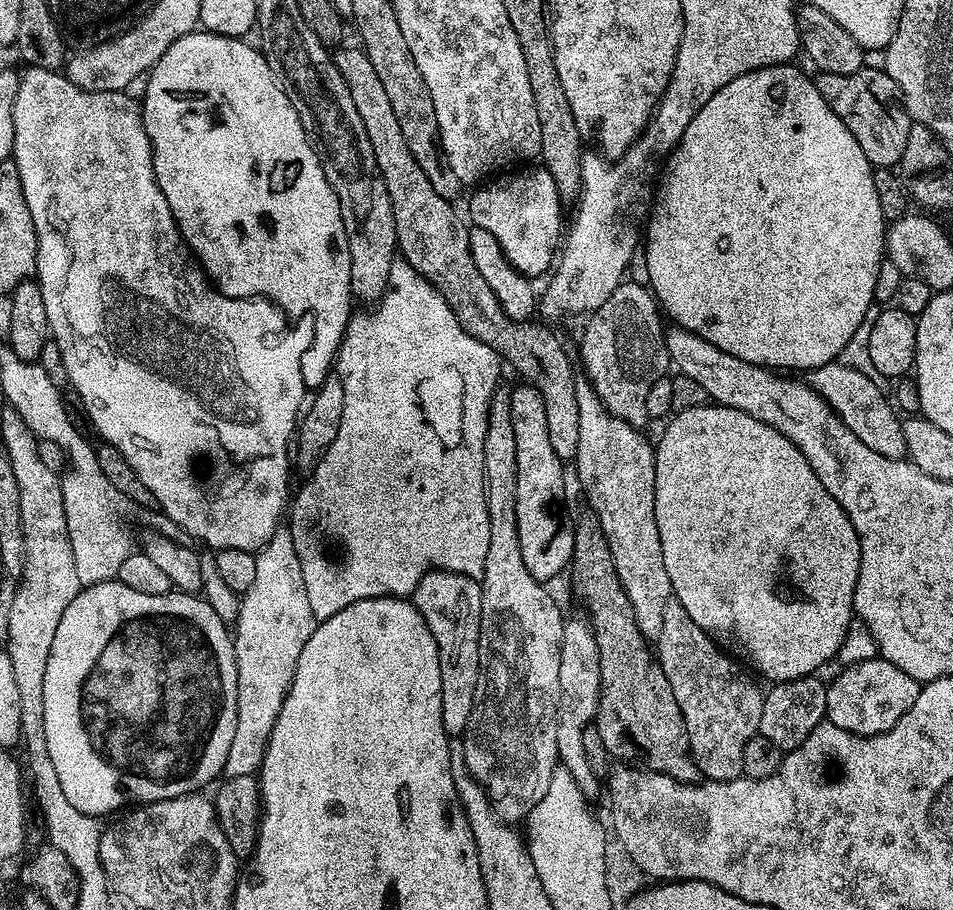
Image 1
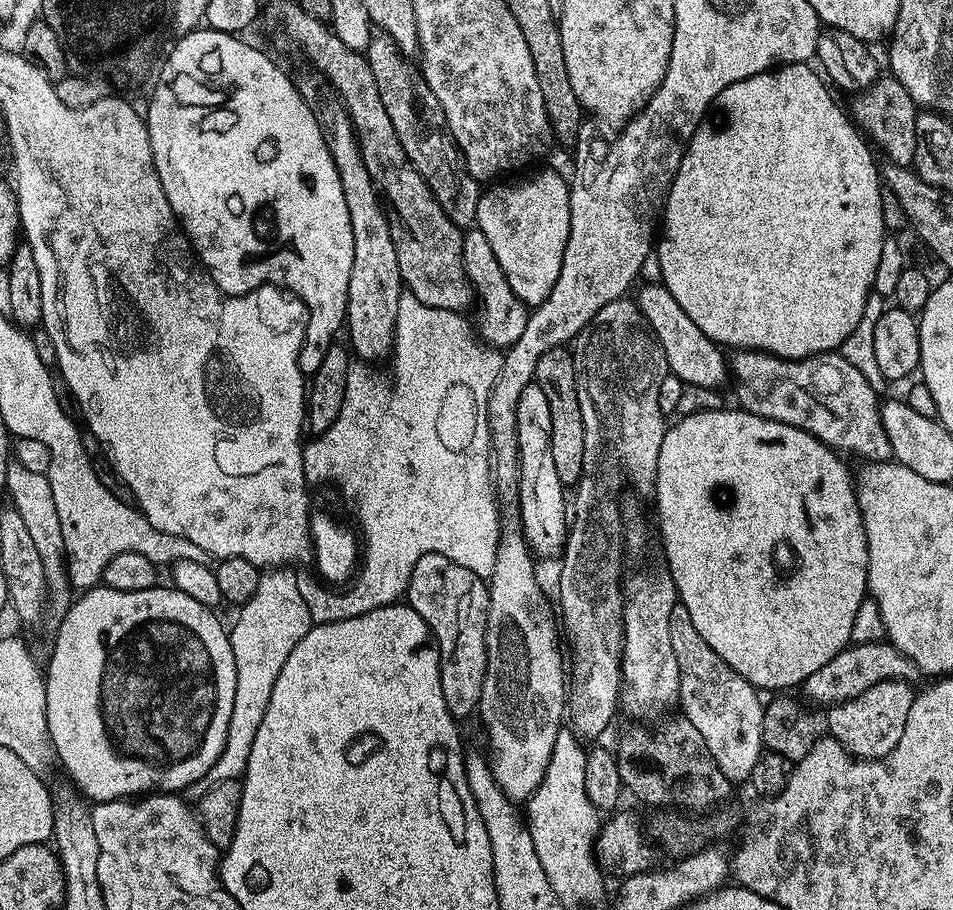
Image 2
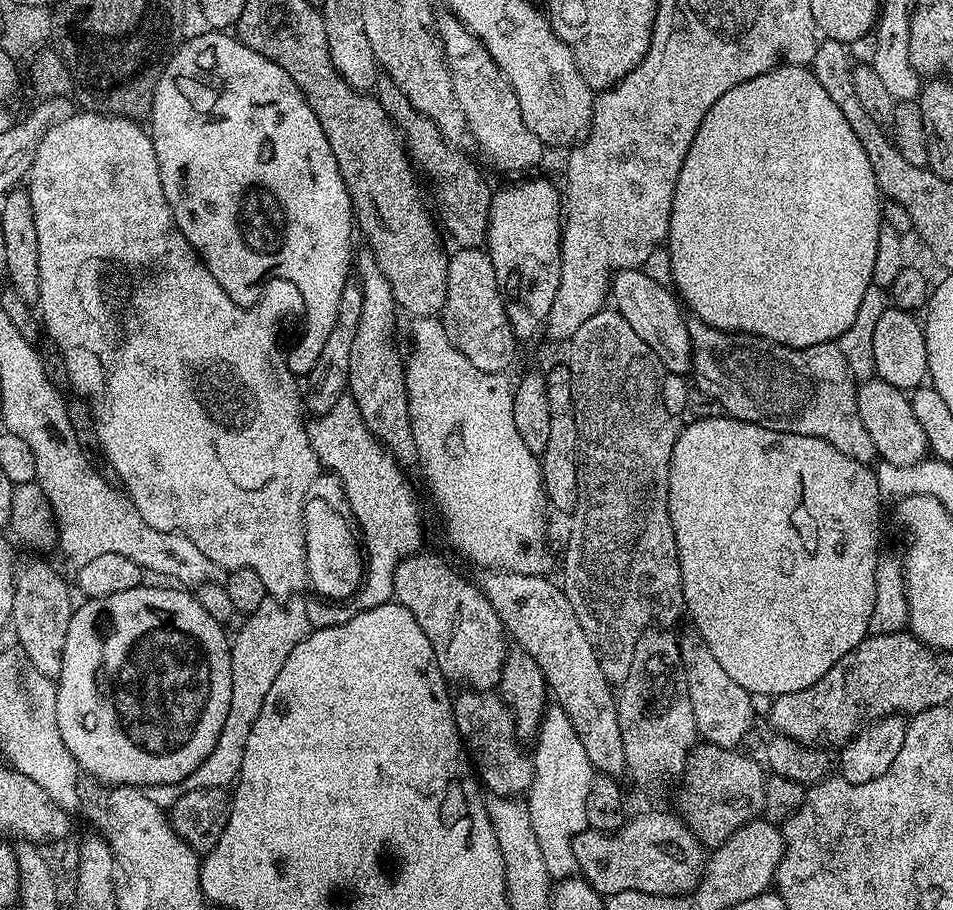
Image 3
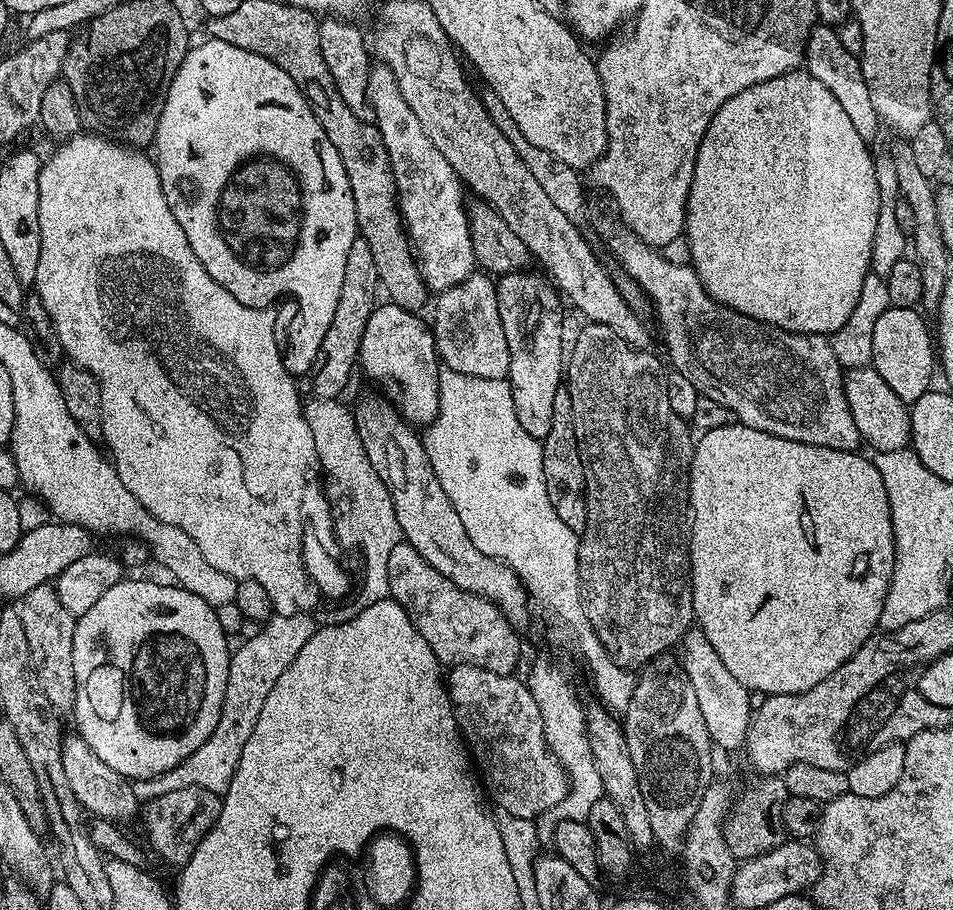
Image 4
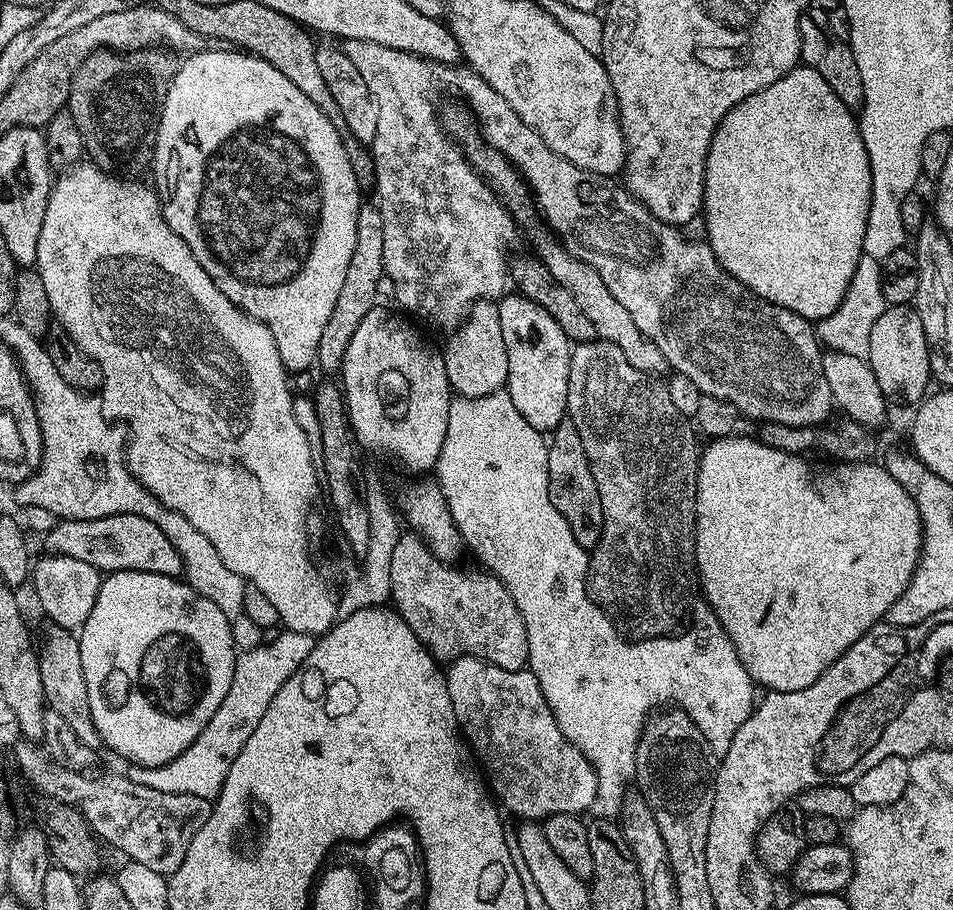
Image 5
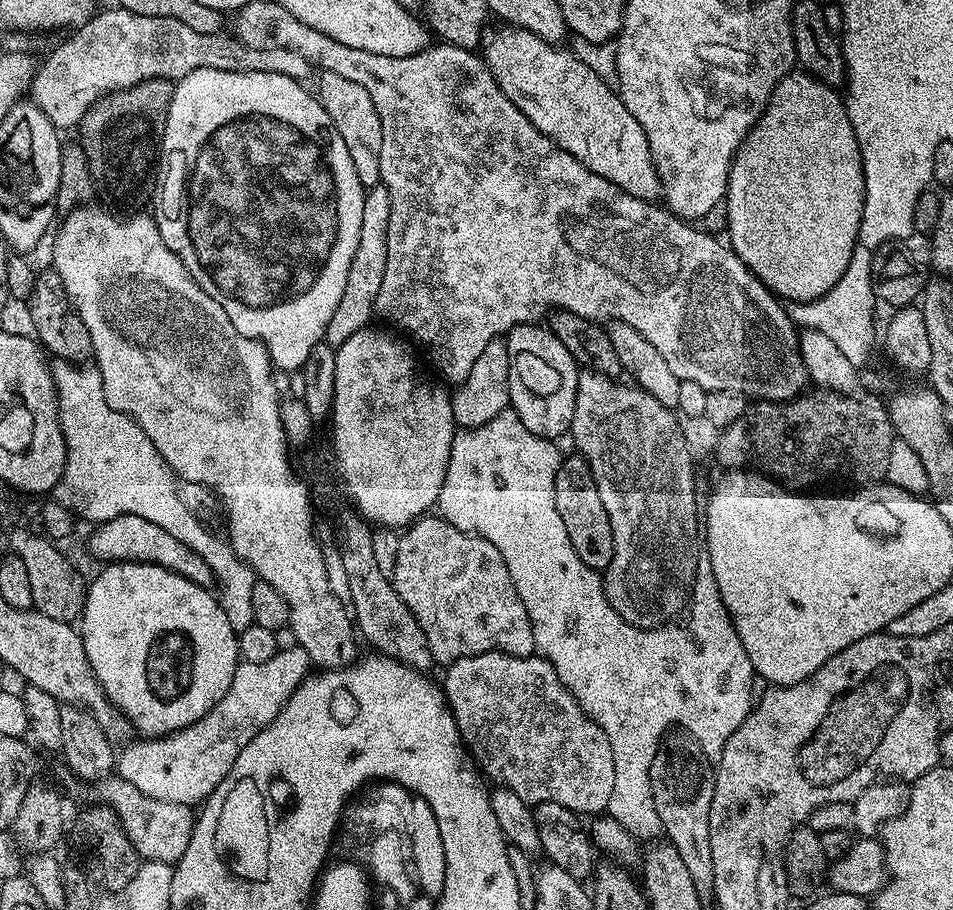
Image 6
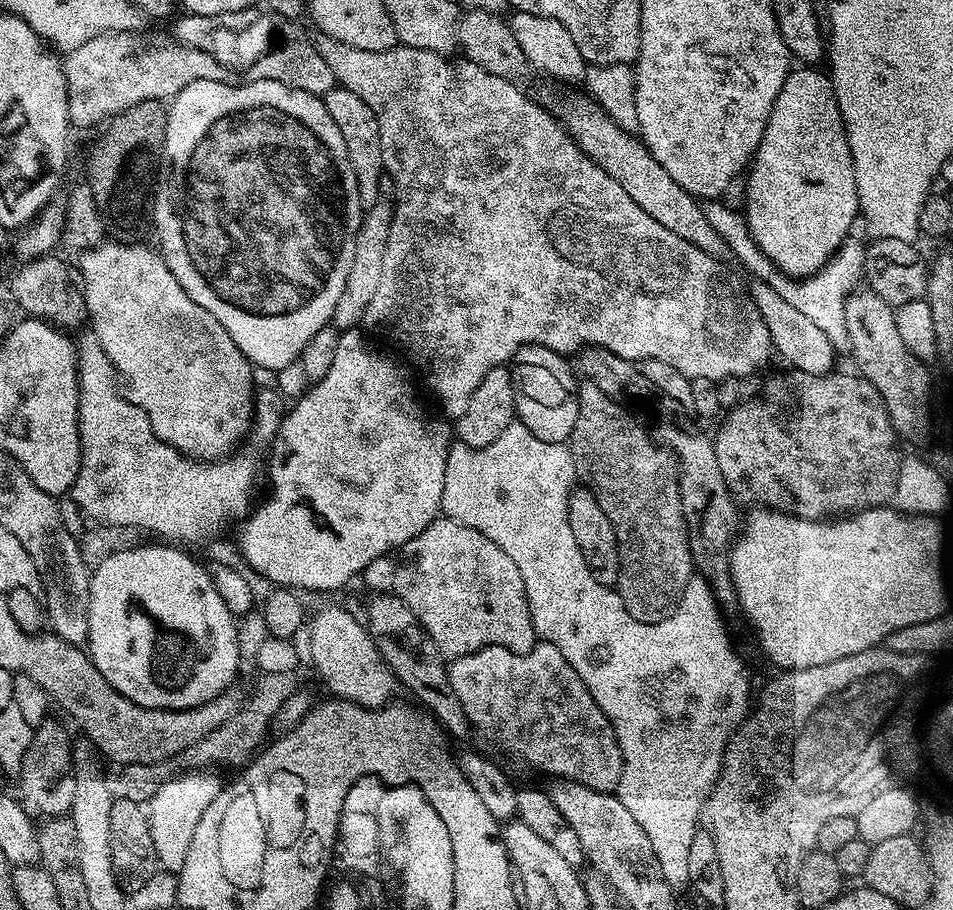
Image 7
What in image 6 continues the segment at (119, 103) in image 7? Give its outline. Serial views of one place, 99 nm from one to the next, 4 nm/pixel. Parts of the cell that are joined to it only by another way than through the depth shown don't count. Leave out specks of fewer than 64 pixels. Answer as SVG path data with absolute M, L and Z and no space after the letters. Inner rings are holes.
M113 6L109 12L97 11L92 20L71 33L69 40L64 40L37 67L36 76L32 80L30 100L40 108L42 114L50 120L58 130L75 129L84 120L93 104L112 92L120 92L143 80L180 80L194 70L209 68L210 70L230 70L231 72L265 72L266 74L282 74L291 80L307 81L307 76L314 72L313 65L302 54L285 48L274 50L254 50L246 46L235 35L198 34L198 30L190 30L190 26L182 26L174 18L154 18L146 14L134 14L130 10Z

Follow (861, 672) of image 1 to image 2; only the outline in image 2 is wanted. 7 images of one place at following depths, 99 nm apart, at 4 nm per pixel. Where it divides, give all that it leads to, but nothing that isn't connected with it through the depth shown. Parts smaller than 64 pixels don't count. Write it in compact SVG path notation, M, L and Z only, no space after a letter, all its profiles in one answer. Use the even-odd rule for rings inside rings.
M883 680L846 702L831 705L827 709L828 714L826 713L827 735L839 742L857 760L882 760L898 746L902 730L906 730L906 714L910 714L914 699L912 687L913 685L905 680Z

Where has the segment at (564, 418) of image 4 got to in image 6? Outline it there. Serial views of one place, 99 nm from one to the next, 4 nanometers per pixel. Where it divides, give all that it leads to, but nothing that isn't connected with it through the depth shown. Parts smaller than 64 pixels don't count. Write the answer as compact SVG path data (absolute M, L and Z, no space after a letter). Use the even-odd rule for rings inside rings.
M579 454L565 455L558 466L558 474L554 478L554 506L558 510L558 518L562 518L562 526L566 526L566 534L570 538L570 546L574 546L574 554L586 562L586 566L603 570L608 567L614 554L614 534L610 530L610 518L606 518L606 506L602 506L602 498L598 498L598 486L587 460Z

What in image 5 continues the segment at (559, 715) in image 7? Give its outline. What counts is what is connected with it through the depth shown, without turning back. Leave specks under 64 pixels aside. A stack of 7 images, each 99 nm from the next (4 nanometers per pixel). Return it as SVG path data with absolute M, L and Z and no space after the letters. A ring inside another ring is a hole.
M463 656L462 658L451 661L451 663L447 665L446 675L448 677L448 689L450 690L450 702L454 706L456 722L460 726L460 731L473 757L475 757L479 767L482 769L482 775L487 787L490 789L491 795L495 797L505 809L508 807L514 815L520 816L516 818L523 818L528 822L540 822L554 814L566 814L567 816L584 814L584 812L587 813L589 809L591 809L594 798L598 794L598 778L596 777L596 772L592 769L592 764L589 760L568 741L566 734L562 734L562 730L558 730L558 722L554 718L554 714L542 694L542 686L538 686L538 678L532 671L502 670L502 666L494 666L490 662L479 660L473 656Z

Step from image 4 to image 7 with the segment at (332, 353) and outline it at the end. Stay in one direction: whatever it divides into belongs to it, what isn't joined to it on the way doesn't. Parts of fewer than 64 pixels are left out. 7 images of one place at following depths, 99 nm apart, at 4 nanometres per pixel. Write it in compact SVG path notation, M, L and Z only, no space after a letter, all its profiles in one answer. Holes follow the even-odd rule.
M386 174L380 178L381 198L374 202L363 213L360 228L356 231L354 242L354 258L350 258L350 274L346 274L346 286L342 286L342 294L338 298L338 306L334 306L331 327L337 330L352 330L363 321L366 314L366 306L370 306L370 298L378 287L382 278L382 258L386 258L386 242L390 238L390 226L392 225L392 210L394 207L391 199L393 195L392 180Z

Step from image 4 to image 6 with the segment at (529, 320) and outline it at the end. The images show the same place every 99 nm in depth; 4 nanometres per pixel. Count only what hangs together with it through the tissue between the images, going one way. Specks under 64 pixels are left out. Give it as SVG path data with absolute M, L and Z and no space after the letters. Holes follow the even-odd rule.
M540 322L516 324L506 333L510 358L508 403L526 430L555 441L556 436L571 429L580 372L570 350L562 346L551 327L542 325Z

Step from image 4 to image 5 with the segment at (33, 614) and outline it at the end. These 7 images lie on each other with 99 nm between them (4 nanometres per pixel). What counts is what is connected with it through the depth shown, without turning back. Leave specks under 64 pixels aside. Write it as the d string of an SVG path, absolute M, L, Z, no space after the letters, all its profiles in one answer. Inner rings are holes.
M53 629L43 650L40 650L39 674L42 677L44 701L47 707L65 719L70 730L84 745L97 749L101 738L90 718L89 698L86 693L85 676L82 674L81 650L79 639L67 629Z

